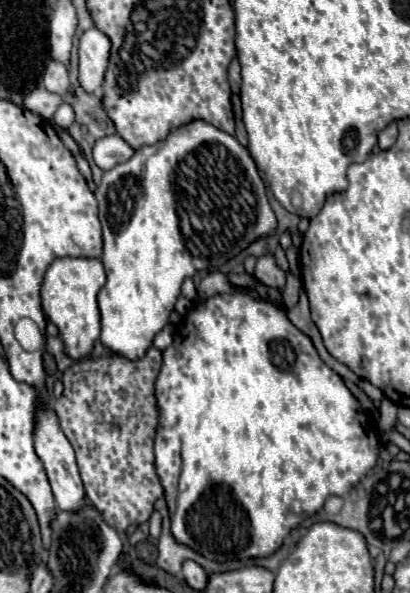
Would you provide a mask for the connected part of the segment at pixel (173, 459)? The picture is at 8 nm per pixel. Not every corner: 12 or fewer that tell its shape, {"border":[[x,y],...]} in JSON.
{"border":[[191,308],[155,382],[171,534],[267,558],[375,466],[283,308]]}

